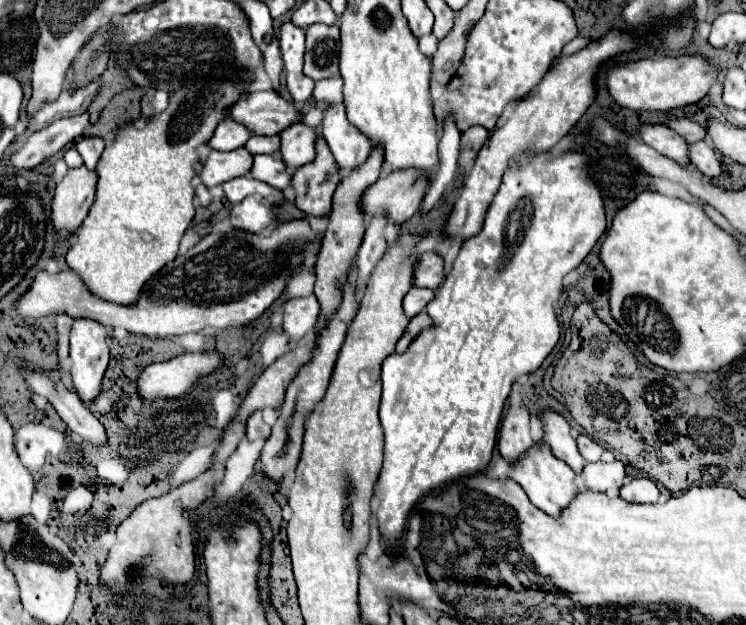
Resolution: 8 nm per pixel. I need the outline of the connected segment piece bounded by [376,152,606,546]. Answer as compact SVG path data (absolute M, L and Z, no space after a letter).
M540 152L540 154L518 154L510 160L502 184L498 188L498 194L494 196L494 200L490 202L486 214L484 214L484 224L482 230L474 236L470 236L462 248L458 258L452 264L452 272L446 276L444 284L438 288L436 298L426 306L426 312L430 314L430 318L434 320L434 326L426 328L404 354L390 354L384 364L382 364L382 382L384 382L384 392L382 392L382 404L380 404L380 422L384 428L384 436L386 436L386 446L384 446L384 464L380 470L380 478L378 478L378 488L380 488L380 506L376 512L376 520L378 520L378 528L380 534L394 546L400 542L402 534L404 534L404 524L406 518L412 510L412 506L422 500L422 496L426 496L428 492L446 486L448 482L462 478L462 476L472 476L480 470L486 468L486 464L492 458L492 450L496 444L496 436L498 436L498 426L500 426L500 418L502 418L502 410L506 404L506 398L510 394L512 382L522 376L522 374L530 374L534 370L540 368L540 364L544 362L544 358L552 352L552 348L556 346L558 338L560 338L560 328L558 328L558 320L556 320L556 312L554 312L554 304L558 302L564 286L562 280L564 276L574 270L594 248L594 244L600 240L600 236L606 230L606 210L604 210L604 200L600 194L600 188L596 186L596 182L590 178L588 174L588 156L578 154L578 152L562 152L558 156L554 156L552 152Z

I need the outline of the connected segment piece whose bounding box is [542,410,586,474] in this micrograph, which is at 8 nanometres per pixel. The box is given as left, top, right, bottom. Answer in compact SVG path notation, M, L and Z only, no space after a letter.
M546 410L542 414L542 420L544 420L544 426L546 426L542 442L552 448L554 456L558 460L566 462L576 474L580 474L586 462L580 456L580 452L576 448L576 440L570 434L570 424L560 414L556 414L552 410Z

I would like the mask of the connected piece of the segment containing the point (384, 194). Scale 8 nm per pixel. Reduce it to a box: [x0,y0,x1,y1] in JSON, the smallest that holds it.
[364,168,430,224]

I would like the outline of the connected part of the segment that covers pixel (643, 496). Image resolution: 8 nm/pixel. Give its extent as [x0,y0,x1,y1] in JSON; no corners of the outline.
[620,478,660,504]

